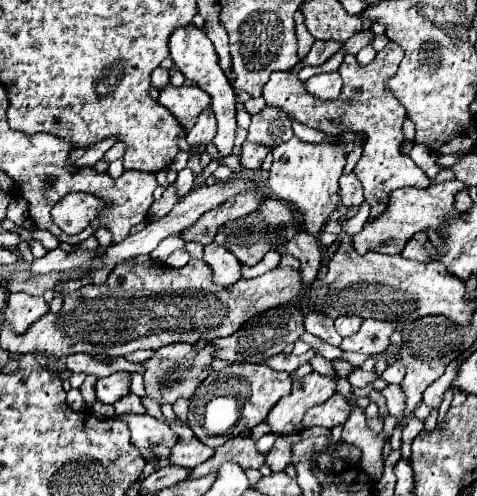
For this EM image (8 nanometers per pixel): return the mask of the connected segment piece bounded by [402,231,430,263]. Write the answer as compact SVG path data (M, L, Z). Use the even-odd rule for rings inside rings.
M420 231L420 233L416 233L412 239L408 239L408 243L404 245L402 257L406 257L406 259L418 259L418 261L426 261L426 263L428 263L430 259L428 259L428 255L424 255L424 251L422 251L424 239L428 239L426 231Z

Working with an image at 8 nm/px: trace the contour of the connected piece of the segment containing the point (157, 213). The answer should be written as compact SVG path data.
M170 183L170 185L164 189L162 197L160 197L158 201L154 201L154 203L152 203L148 217L150 217L150 219L154 219L154 221L156 221L156 219L160 219L160 217L164 217L164 215L168 215L168 213L170 213L170 209L172 209L176 203L178 203L178 191L176 191L174 183Z

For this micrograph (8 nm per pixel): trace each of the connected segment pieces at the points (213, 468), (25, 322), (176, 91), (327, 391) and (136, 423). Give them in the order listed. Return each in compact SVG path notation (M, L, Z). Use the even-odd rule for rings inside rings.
M232 437L224 445L215 448L215 453L204 463L194 467L190 471L188 479L198 479L212 472L217 472L224 461L238 463L242 469L260 469L264 463L264 455L256 449L252 439L242 439L242 437Z
M10 293L6 305L6 321L16 335L22 335L30 329L34 321L48 313L48 305L44 299L30 297L26 293Z
M166 85L164 89L160 89L158 99L166 109L174 111L174 115L186 129L190 129L194 125L196 115L204 111L206 105L210 105L210 95L202 91L198 85L182 85L182 87Z
M310 373L302 379L296 379L292 385L292 393L276 403L276 407L268 413L264 423L268 423L268 427L276 435L298 435L306 411L330 399L334 391L334 379L324 377L320 373Z
M146 413L144 415L124 415L120 419L126 419L132 431L132 443L136 443L136 447L140 449L146 449L146 447L154 449L154 445L172 449L176 445L176 435L170 429L170 425L166 425L166 421L158 421Z

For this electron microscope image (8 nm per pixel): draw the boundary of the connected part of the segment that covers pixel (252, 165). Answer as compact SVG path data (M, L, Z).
M244 141L242 145L242 153L240 153L240 163L244 169L260 169L266 153L270 149L268 147L262 147L258 143L250 143L250 141Z

